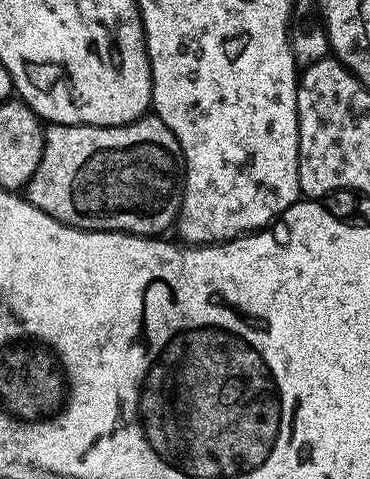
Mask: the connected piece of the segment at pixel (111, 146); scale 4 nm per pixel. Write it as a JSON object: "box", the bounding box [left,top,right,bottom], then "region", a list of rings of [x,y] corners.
{"box":[24,114,184,237],"region":[[[147,114],[141,120],[111,128],[87,124],[50,124],[45,129],[44,154],[36,174],[26,183],[24,195],[32,206],[73,228],[93,232],[128,232],[131,236],[157,237],[173,225],[182,208],[184,165],[176,134],[159,116]]]}

